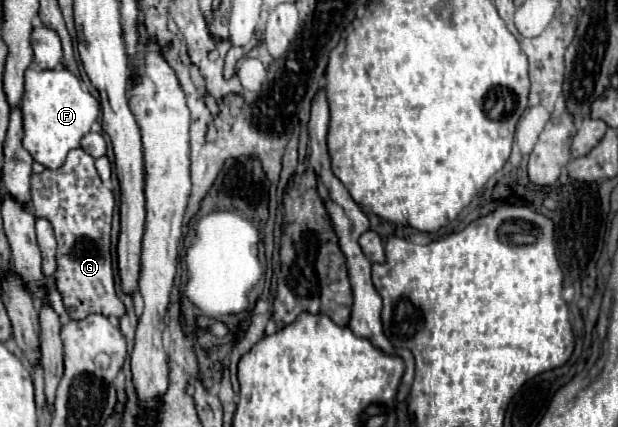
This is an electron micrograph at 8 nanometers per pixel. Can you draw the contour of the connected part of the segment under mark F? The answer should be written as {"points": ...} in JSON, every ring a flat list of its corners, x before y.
{"points":[[26,70,26,94,22,100,24,118,24,148,30,156,50,170,58,170,66,160,66,154,80,146,82,136,90,132,90,126,100,114,98,100,82,88,82,82,62,70]]}

